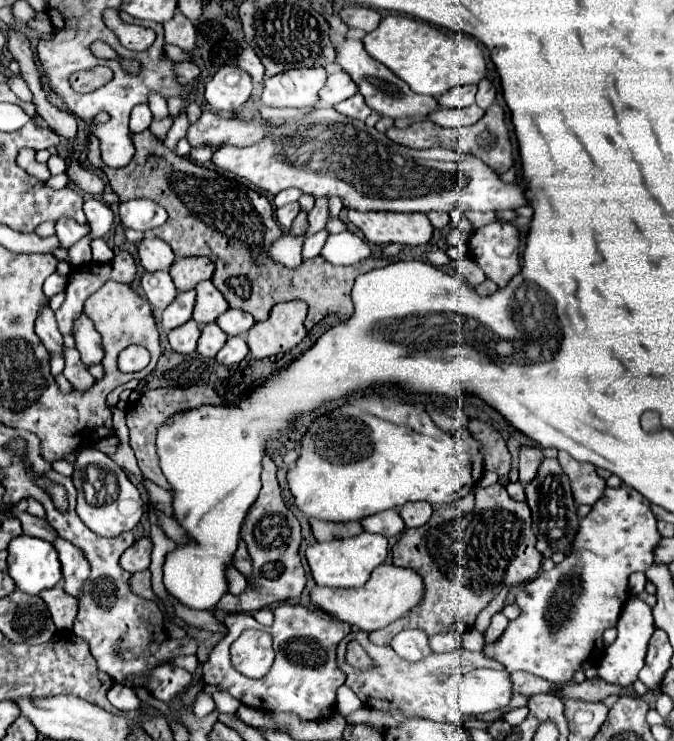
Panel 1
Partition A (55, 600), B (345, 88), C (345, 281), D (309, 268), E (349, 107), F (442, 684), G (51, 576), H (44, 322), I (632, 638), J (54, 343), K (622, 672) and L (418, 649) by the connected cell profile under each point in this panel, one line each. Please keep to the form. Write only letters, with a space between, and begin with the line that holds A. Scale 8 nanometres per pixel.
A
B
C D
E
F
G
H J
I K
L

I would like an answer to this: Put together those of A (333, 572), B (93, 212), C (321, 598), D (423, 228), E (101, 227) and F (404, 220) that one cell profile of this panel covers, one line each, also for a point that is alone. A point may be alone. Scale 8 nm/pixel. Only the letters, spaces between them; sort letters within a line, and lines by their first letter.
A
B E
C
D F

